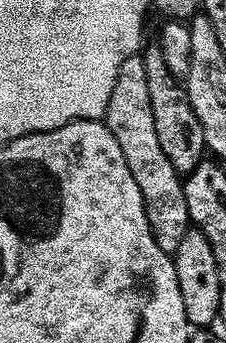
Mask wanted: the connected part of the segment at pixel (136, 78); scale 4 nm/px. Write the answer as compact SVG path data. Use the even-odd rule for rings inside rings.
M136 54L121 62L121 70L117 70L117 82L113 86L113 94L109 98L107 128L117 138L117 146L121 146L121 154L125 154L125 162L133 174L133 182L143 195L145 214L149 218L149 230L161 246L161 250L174 254L177 246L181 246L181 238L185 238L187 229L192 227L189 218L189 206L185 206L185 190L181 174L165 158L165 150L161 150L161 142L157 142L157 130L153 126L153 106L149 106L149 82L145 82L145 62L142 55Z

